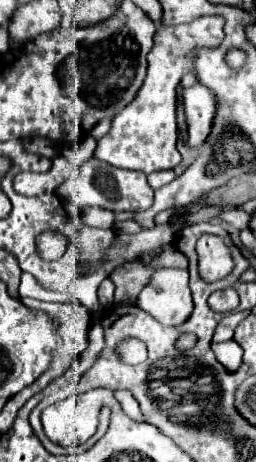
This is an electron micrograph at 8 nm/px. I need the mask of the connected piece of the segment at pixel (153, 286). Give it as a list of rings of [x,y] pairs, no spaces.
[[[156,268],[150,282],[138,294],[136,306],[154,316],[160,324],[184,324],[194,307],[188,270]]]

